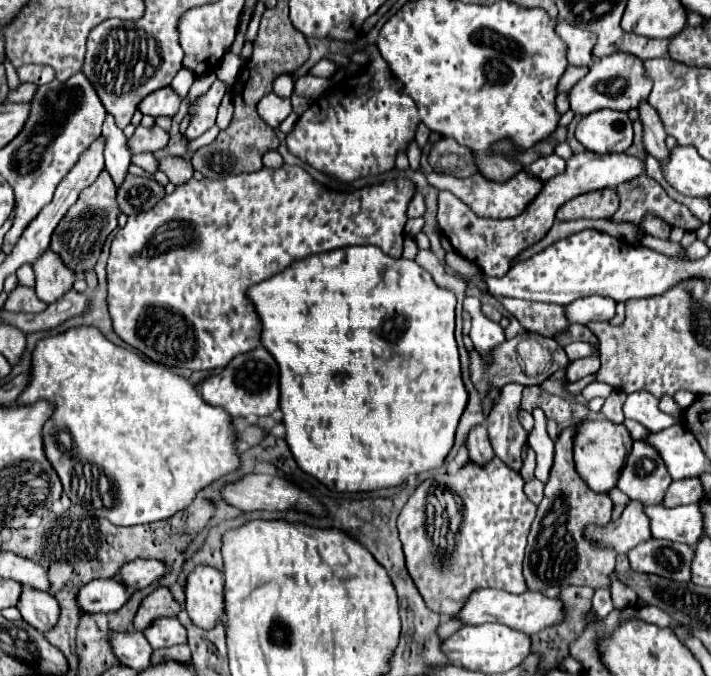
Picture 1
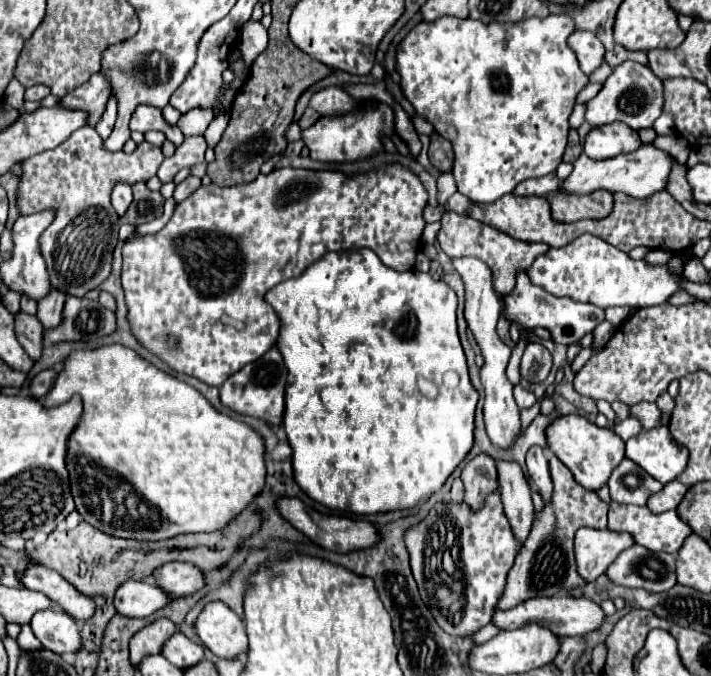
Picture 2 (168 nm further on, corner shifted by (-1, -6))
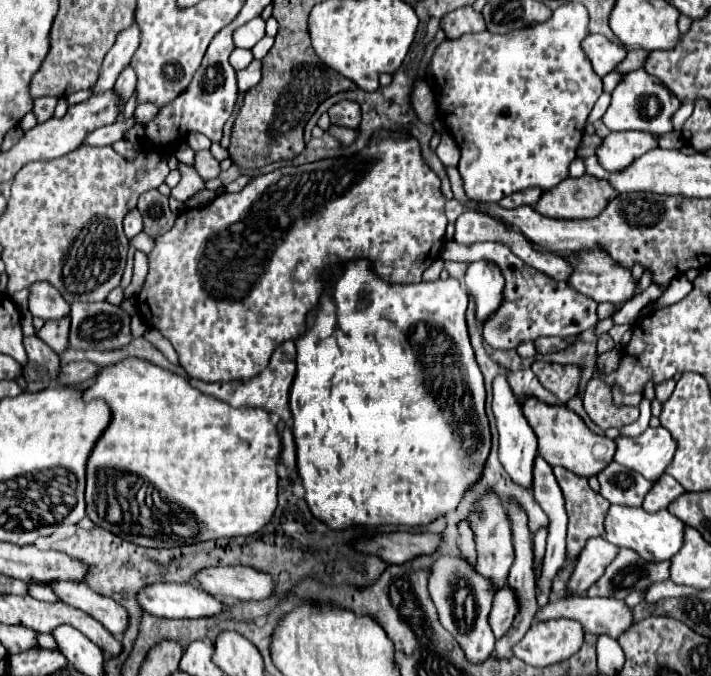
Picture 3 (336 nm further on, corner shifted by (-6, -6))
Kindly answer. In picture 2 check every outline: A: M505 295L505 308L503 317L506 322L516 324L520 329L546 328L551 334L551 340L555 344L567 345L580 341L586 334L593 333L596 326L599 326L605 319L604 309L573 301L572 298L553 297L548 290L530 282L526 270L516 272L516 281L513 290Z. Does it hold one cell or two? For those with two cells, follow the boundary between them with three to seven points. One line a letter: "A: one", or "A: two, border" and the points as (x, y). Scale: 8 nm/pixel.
A: one

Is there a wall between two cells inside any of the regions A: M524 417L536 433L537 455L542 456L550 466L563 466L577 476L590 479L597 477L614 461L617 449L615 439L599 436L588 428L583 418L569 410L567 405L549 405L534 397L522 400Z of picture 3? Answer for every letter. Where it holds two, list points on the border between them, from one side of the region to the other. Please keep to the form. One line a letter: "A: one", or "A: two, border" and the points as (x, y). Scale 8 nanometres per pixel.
A: one

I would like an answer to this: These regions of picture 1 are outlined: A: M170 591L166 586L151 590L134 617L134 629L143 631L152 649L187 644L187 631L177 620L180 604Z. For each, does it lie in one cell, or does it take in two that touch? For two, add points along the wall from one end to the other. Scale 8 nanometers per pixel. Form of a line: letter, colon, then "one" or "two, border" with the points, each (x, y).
A: two, border (176, 617), (161, 615), (153, 619), (143, 630)

